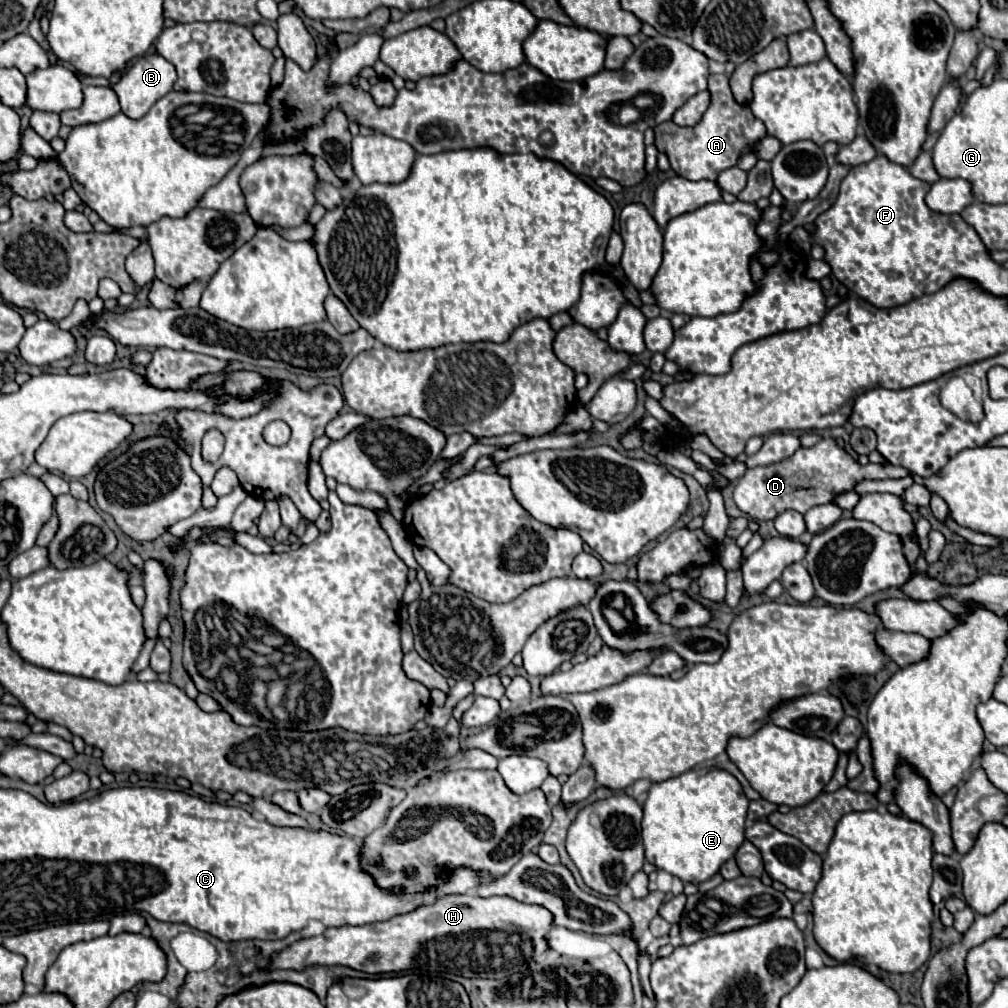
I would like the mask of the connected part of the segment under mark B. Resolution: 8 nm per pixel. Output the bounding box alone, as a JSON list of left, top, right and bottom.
[113,54,177,118]

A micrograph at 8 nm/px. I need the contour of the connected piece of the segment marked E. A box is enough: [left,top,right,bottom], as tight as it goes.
[643,768,749,884]

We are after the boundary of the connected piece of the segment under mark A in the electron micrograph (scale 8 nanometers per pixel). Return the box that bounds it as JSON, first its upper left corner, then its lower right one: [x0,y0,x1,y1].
[655,74,767,180]

